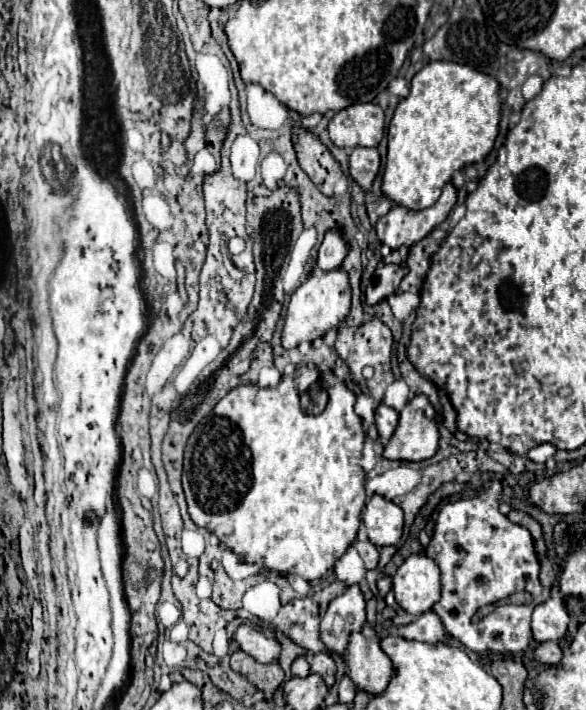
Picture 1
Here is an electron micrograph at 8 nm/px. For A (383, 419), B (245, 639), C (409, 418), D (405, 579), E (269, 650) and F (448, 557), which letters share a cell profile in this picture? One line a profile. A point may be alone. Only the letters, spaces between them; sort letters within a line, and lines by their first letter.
A
B E
C
D
F

